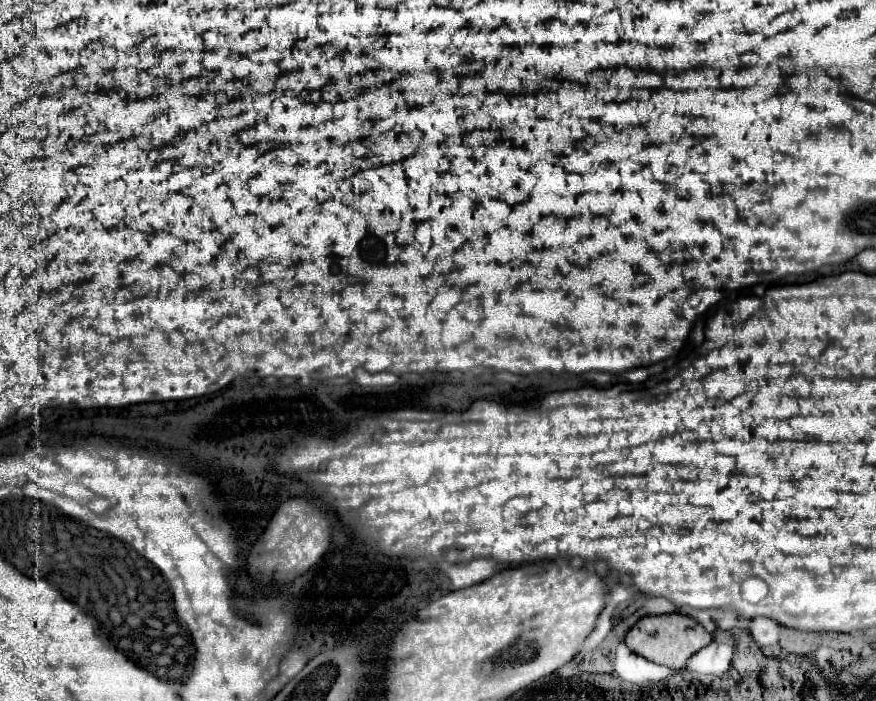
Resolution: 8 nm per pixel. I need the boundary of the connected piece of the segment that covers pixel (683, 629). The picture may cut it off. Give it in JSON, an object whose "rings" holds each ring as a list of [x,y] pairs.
{"rings":[[[661,614],[661,616],[645,616],[641,618],[627,634],[625,634],[625,644],[629,646],[631,652],[661,664],[661,666],[669,666],[669,668],[683,668],[685,662],[703,646],[707,646],[713,640],[713,636],[695,620],[691,620],[689,616],[681,616],[681,614]]]}

